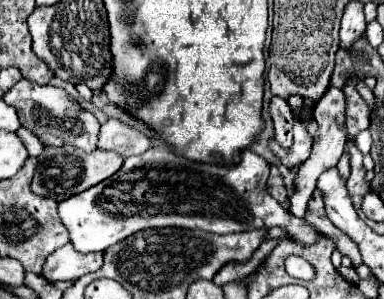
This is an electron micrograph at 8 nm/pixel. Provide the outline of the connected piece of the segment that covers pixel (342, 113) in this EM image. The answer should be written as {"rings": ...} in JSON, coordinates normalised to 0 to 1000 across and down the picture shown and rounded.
{"rings":[[[854,294],[849,314],[828,334],[823,361],[818,361],[818,395],[833,421],[833,455],[828,455],[828,475],[818,475],[813,488],[813,515],[807,528],[776,562],[776,589],[771,589],[771,642],[755,656],[755,709],[776,729],[786,729],[797,716],[797,689],[802,689],[802,669],[813,656],[813,642],[823,635],[823,602],[828,589],[854,569],[859,555],[875,555],[891,508],[896,508],[896,482],[901,482],[901,435],[896,435],[896,415],[901,415],[901,321],[885,294]]]}

